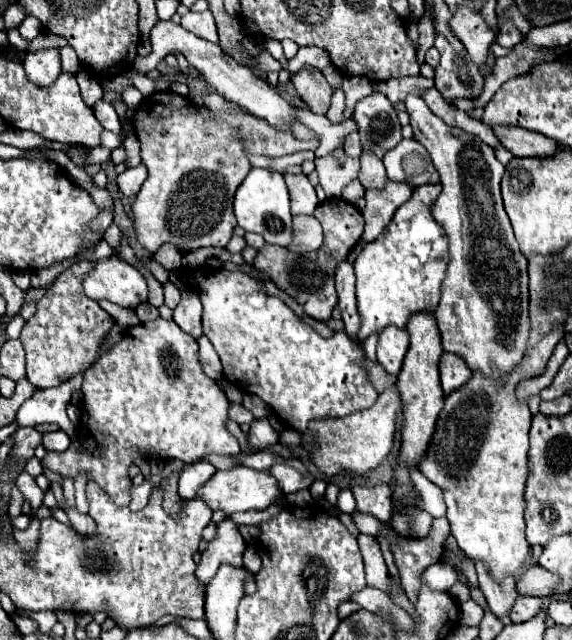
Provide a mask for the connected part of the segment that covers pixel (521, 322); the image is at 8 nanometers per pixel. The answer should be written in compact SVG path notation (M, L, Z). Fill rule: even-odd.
M409 96L405 106L411 116L413 138L431 154L443 184L443 192L431 208L433 218L445 230L451 254L441 300L433 312L443 350L465 358L471 370L501 378L521 362L531 328L527 258L513 236L499 190L505 166L495 158L491 146L477 136L447 126L429 110L423 98ZM491 362L495 362L495 368Z

